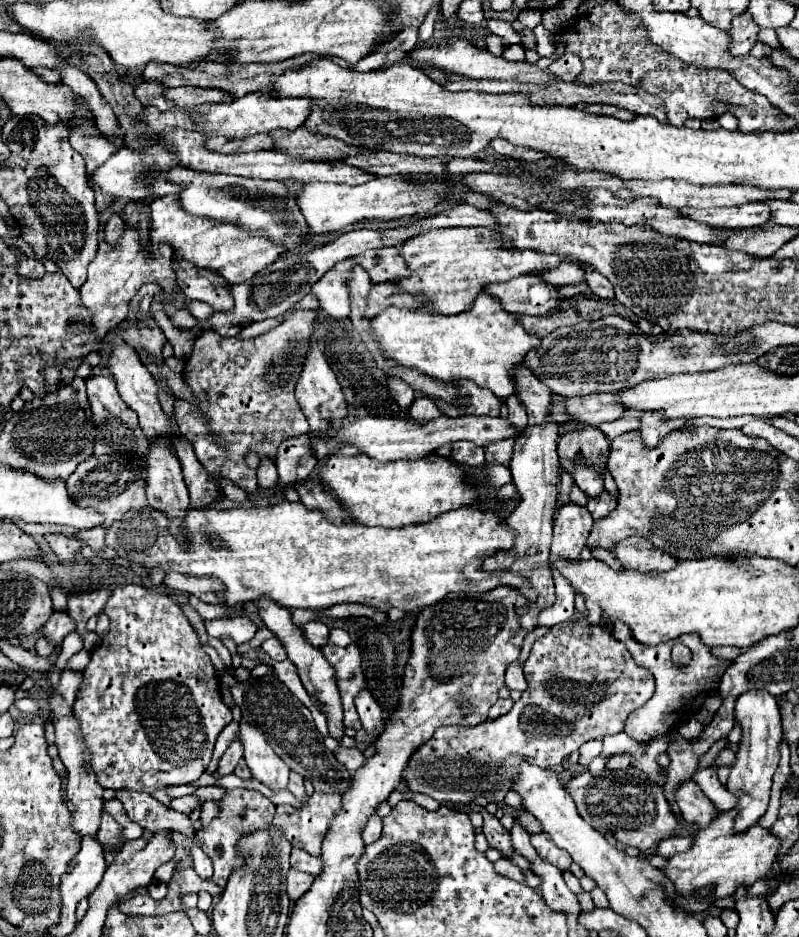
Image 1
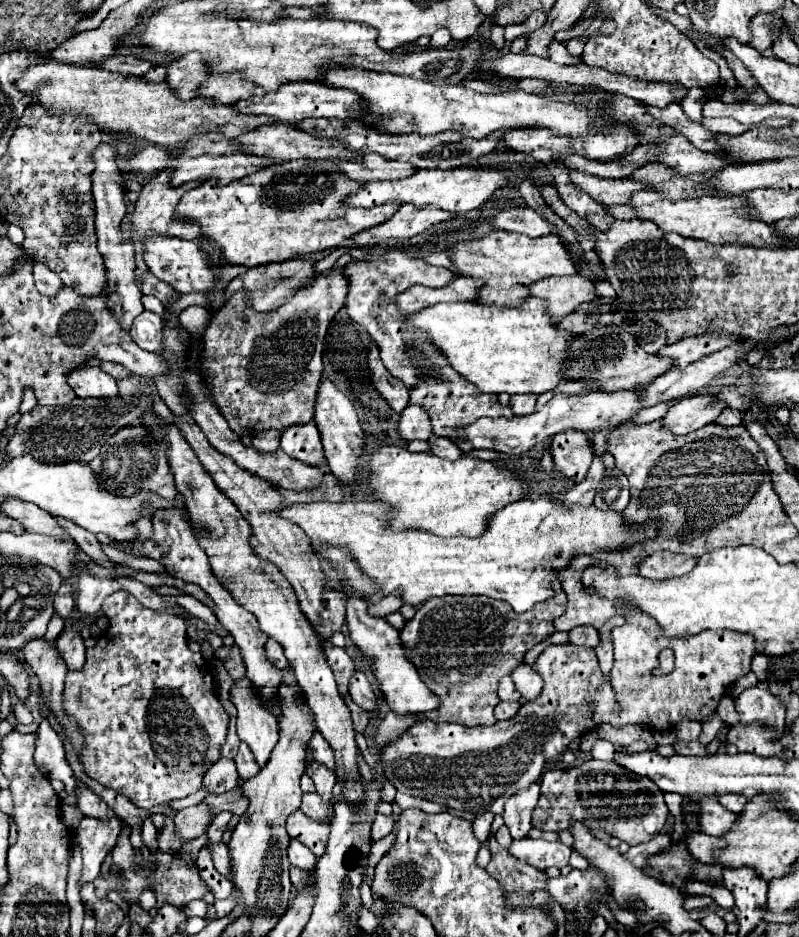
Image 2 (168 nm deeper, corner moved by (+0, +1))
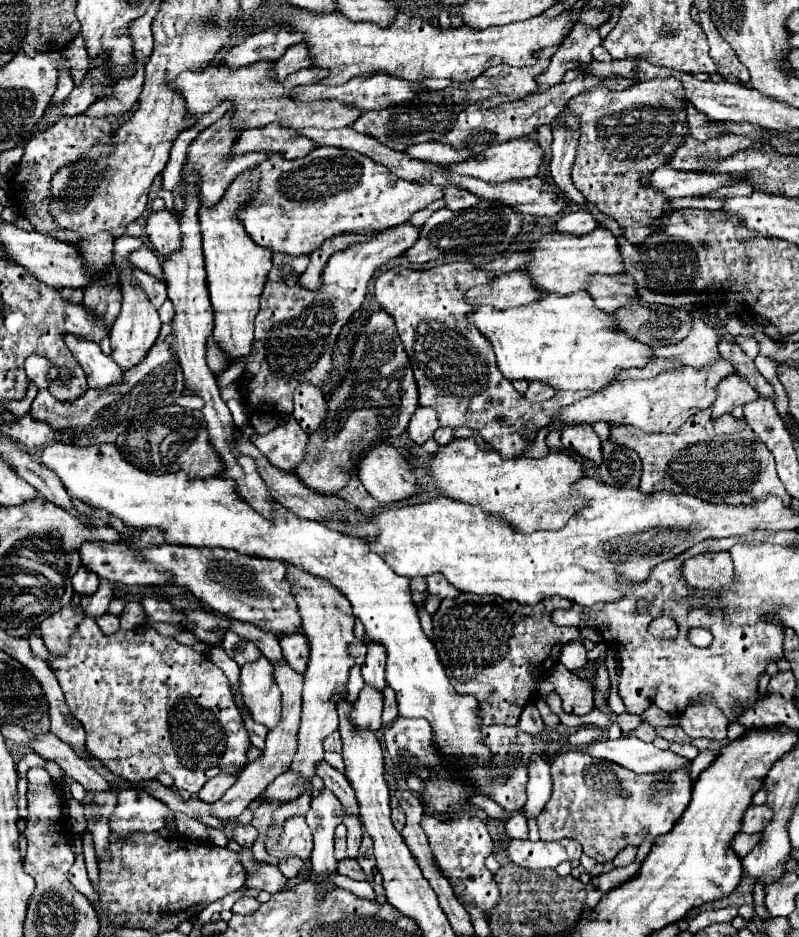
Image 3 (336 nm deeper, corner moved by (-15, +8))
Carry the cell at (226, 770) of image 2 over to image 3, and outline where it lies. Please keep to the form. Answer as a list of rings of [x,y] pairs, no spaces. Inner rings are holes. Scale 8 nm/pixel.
[[[219,775],[219,777],[215,777],[215,779],[209,779],[209,783],[207,785],[203,785],[203,789],[197,793],[197,797],[201,799],[201,801],[205,801],[205,803],[215,803],[215,801],[219,801],[223,795],[225,795],[225,791],[235,783],[235,775]]]

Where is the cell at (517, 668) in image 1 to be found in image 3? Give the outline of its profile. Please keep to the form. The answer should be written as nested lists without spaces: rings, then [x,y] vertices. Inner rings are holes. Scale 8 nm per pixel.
[[[555,665],[549,681],[555,685],[555,691],[563,701],[565,713],[585,715],[593,709],[593,687],[587,685],[587,681],[581,681],[581,677],[567,671],[565,665]]]

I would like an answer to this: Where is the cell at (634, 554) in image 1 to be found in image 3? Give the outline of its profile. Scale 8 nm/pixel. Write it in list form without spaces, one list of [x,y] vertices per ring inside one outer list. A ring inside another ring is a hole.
[[[729,551],[705,553],[685,561],[683,577],[695,589],[725,593],[735,579],[735,567]]]

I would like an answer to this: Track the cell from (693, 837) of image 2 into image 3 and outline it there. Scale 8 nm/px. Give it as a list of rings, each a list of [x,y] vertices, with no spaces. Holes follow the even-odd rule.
[[[739,833],[739,835],[735,835],[735,839],[733,839],[733,851],[737,853],[737,855],[741,855],[741,857],[745,857],[747,853],[751,853],[751,849],[761,841],[763,837],[761,835],[749,835],[749,833]]]

